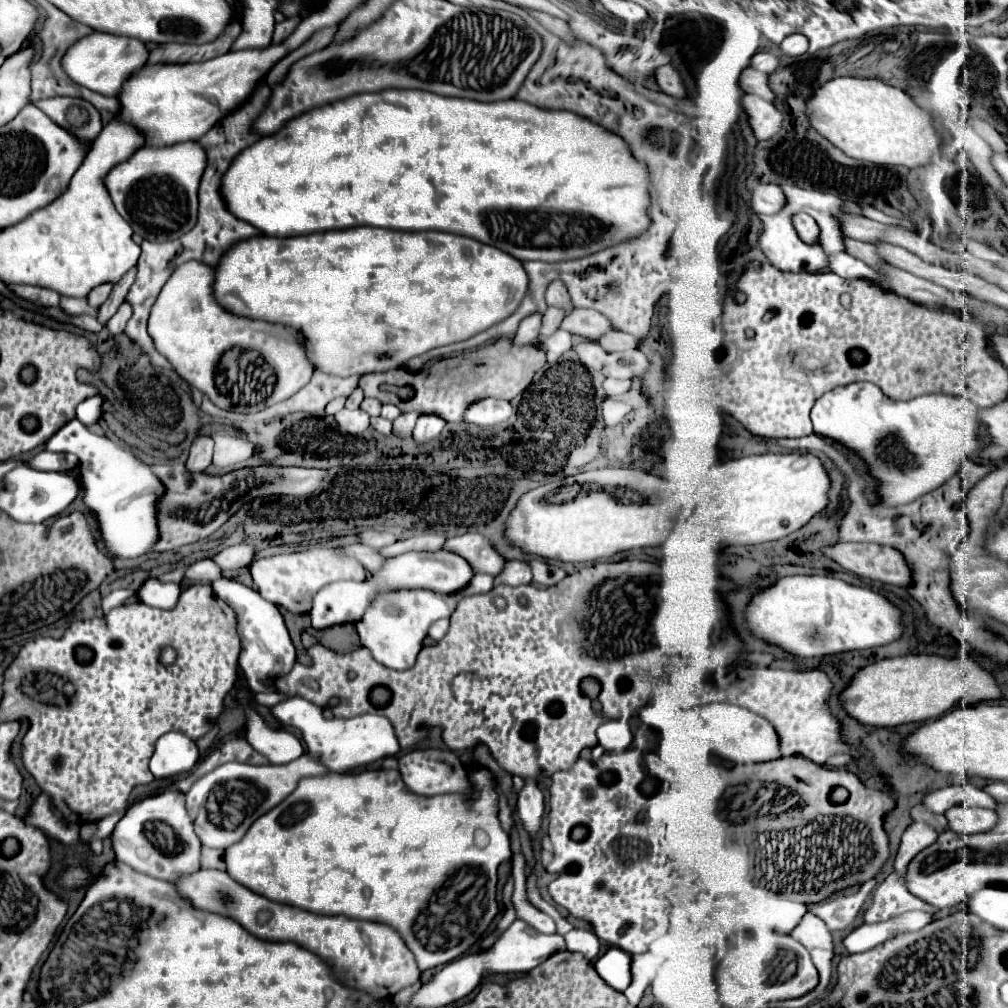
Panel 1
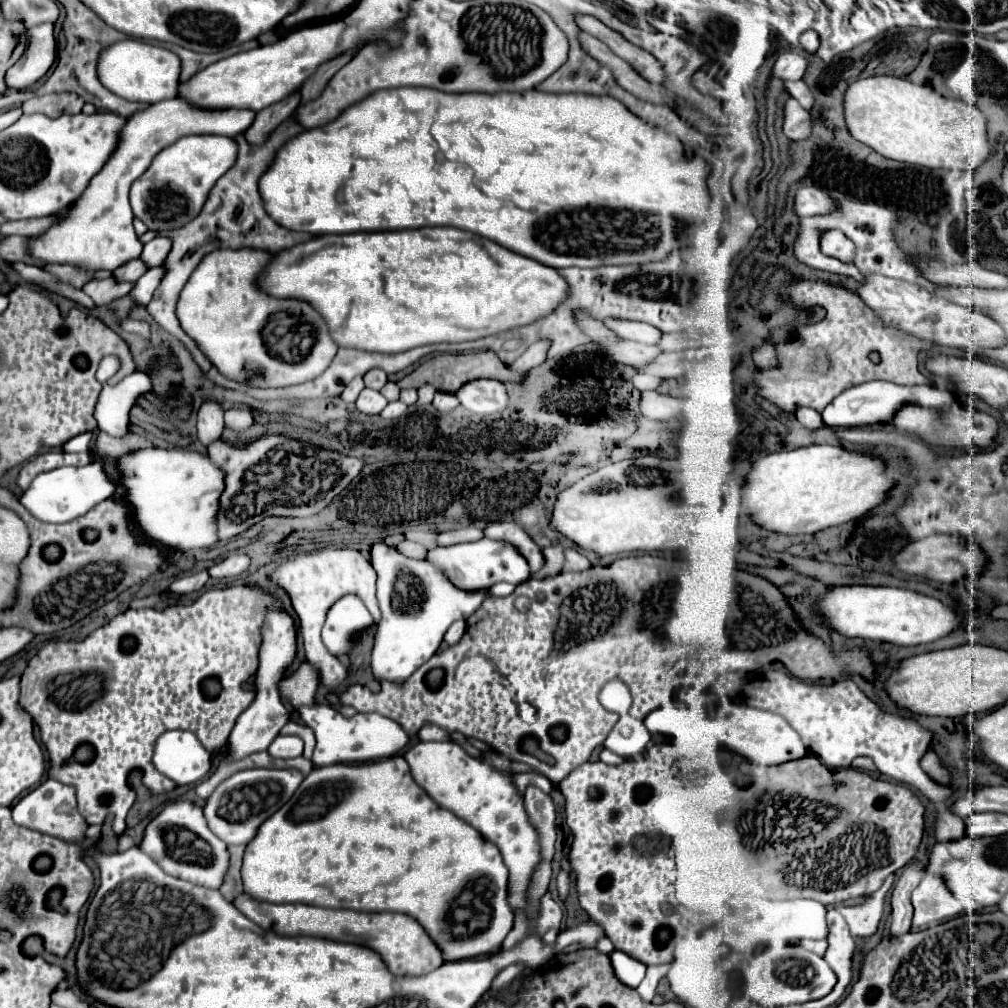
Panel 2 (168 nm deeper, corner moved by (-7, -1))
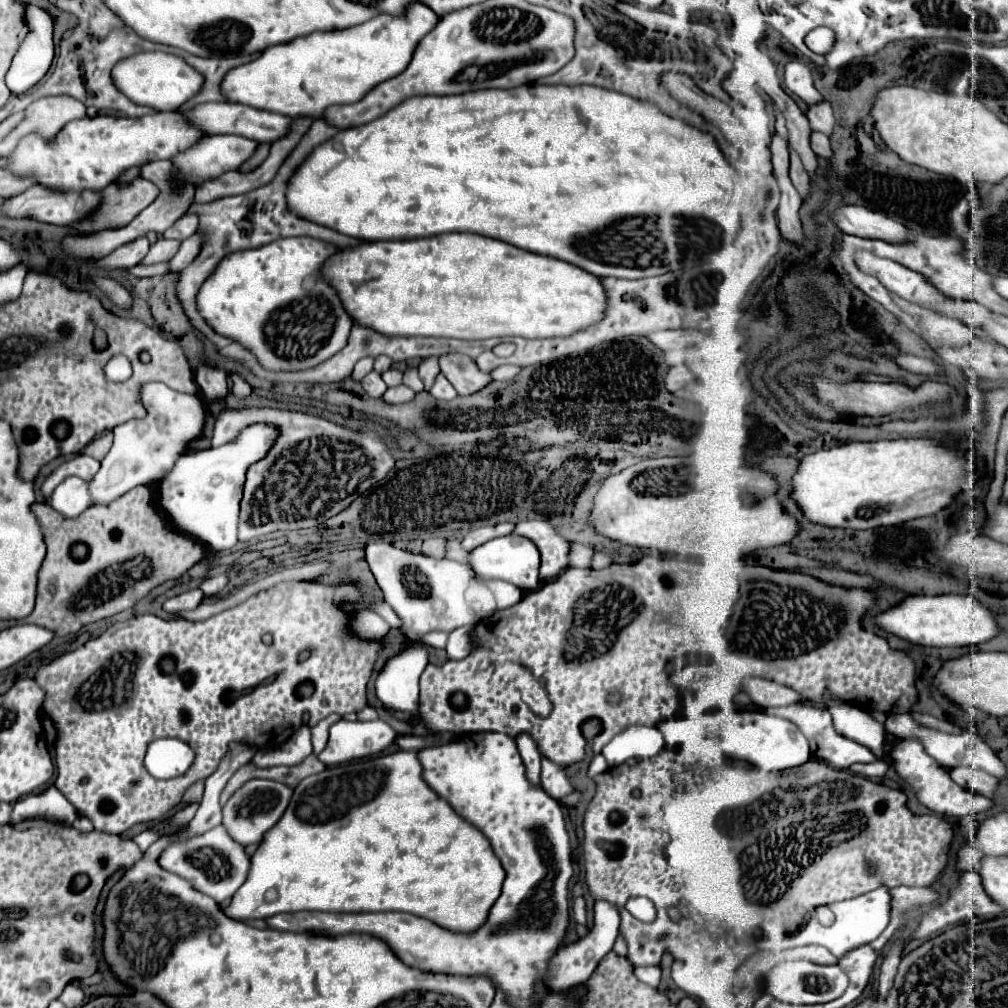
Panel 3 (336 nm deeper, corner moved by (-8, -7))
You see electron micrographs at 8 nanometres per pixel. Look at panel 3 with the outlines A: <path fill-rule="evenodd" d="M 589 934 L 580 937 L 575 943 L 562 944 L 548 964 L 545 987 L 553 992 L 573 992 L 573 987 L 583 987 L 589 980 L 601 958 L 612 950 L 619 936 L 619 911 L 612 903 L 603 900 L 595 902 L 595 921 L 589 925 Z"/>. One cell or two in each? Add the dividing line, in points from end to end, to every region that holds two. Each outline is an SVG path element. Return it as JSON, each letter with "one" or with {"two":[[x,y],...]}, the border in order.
{"A":"one"}

